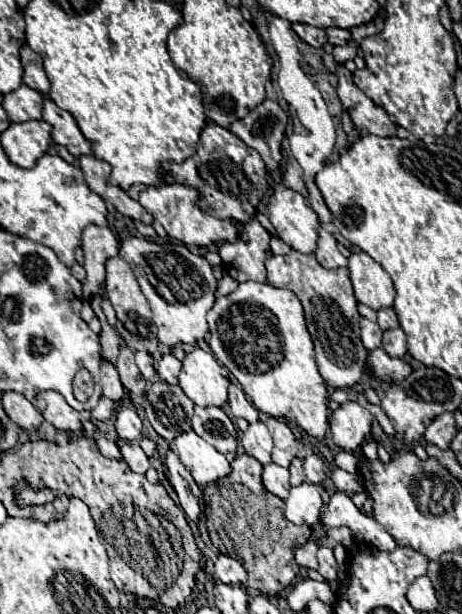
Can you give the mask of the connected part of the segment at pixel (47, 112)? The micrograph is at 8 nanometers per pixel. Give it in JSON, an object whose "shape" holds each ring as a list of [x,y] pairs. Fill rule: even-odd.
{"shape":[[[45,100],[45,108],[43,108],[43,120],[49,122],[53,126],[53,140],[61,146],[65,146],[75,158],[79,156],[91,156],[91,144],[85,140],[85,136],[81,134],[75,118],[67,112],[61,110],[55,102]]]}

